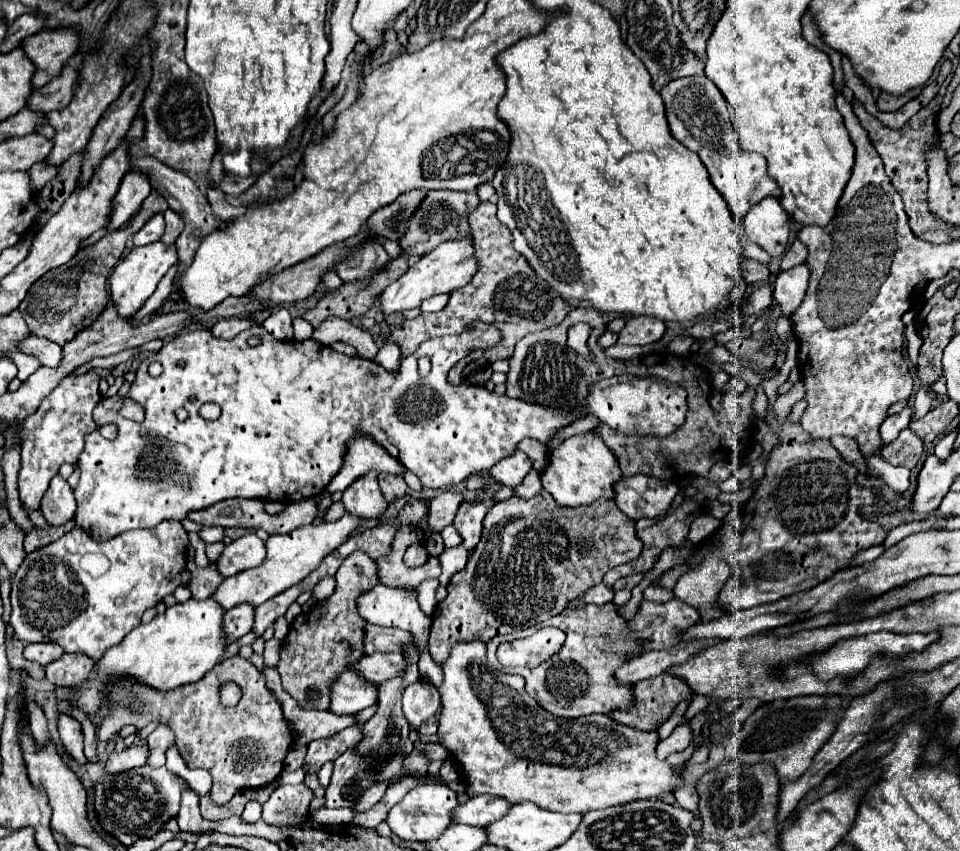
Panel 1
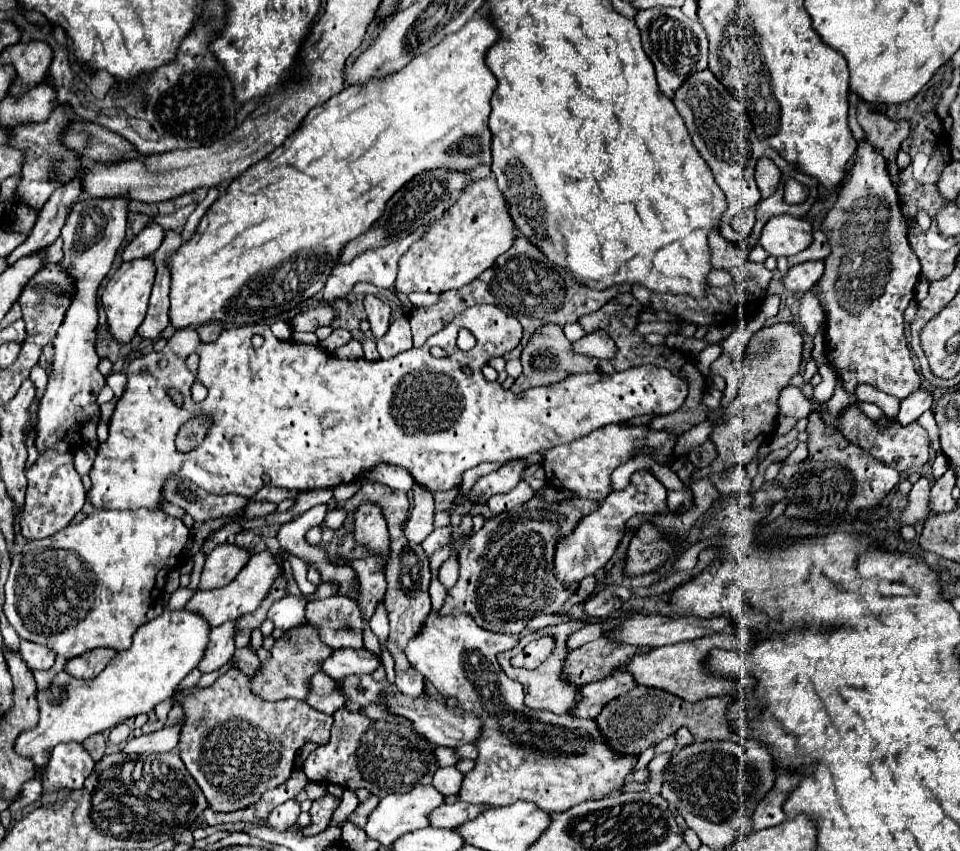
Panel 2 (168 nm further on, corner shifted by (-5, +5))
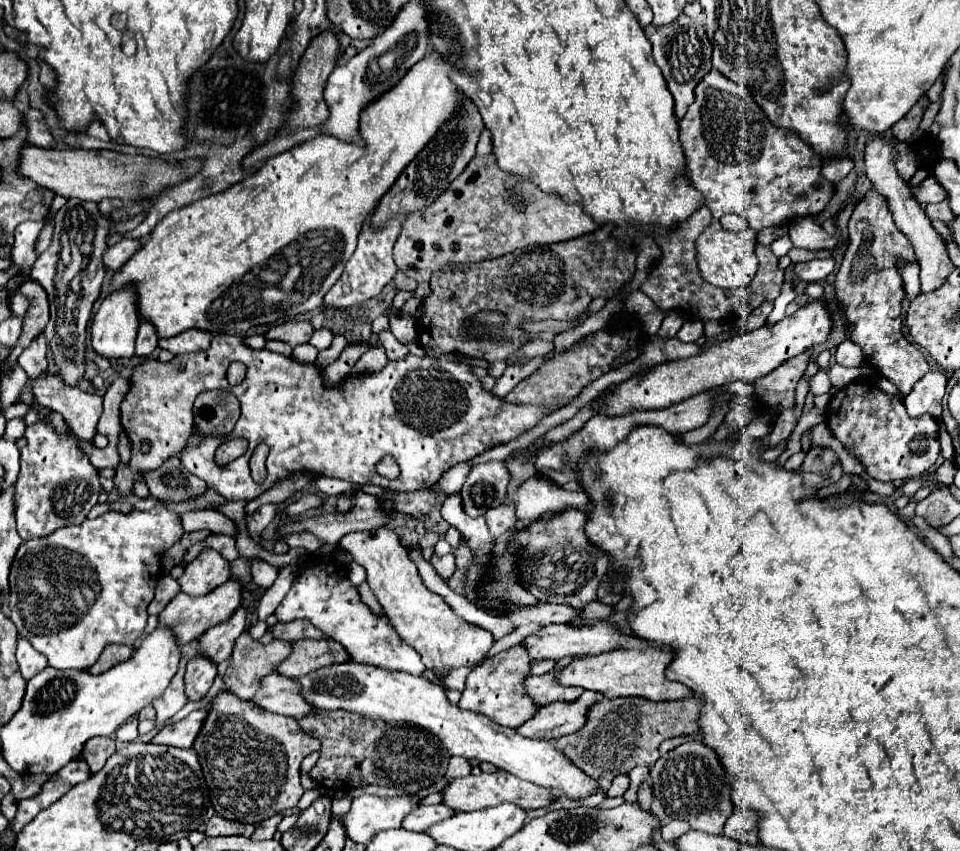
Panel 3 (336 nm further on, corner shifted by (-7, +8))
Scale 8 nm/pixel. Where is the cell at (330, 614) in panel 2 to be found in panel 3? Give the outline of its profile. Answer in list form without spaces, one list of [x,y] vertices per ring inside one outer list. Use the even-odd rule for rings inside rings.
[[[297,619],[297,621],[289,621],[289,623],[277,623],[277,625],[271,627],[271,631],[275,633],[277,639],[285,639],[285,641],[327,639],[325,633],[317,631],[317,627],[313,627],[307,619]]]

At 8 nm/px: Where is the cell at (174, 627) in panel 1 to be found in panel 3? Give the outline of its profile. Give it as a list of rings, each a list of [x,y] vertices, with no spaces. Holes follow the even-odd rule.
[[[171,627],[153,629],[143,643],[133,651],[131,659],[117,663],[109,671],[101,675],[91,675],[87,671],[57,671],[53,667],[45,667],[33,679],[27,681],[27,693],[23,699],[23,707],[19,713],[1,727],[1,743],[5,761],[21,775],[29,773],[55,773],[73,757],[77,757],[87,739],[97,735],[111,735],[123,725],[129,717],[137,715],[145,705],[151,705],[157,697],[163,695],[173,675],[179,669],[181,661],[181,645],[177,643]]]

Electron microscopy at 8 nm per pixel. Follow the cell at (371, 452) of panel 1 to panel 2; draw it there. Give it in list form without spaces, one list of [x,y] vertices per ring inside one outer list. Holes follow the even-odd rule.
[[[377,466],[375,470],[371,470],[371,474],[363,474],[361,482],[383,482],[395,490],[403,490],[409,492],[415,484],[415,480],[407,474],[407,470],[399,468],[399,466]]]

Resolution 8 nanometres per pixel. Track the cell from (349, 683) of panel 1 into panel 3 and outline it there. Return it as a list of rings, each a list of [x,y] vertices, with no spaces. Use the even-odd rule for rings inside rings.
[[[271,673],[263,679],[261,689],[253,697],[253,701],[267,711],[289,715],[295,719],[301,719],[301,715],[315,711],[311,703],[305,703],[301,699],[301,687],[297,687],[297,681],[277,673]]]

